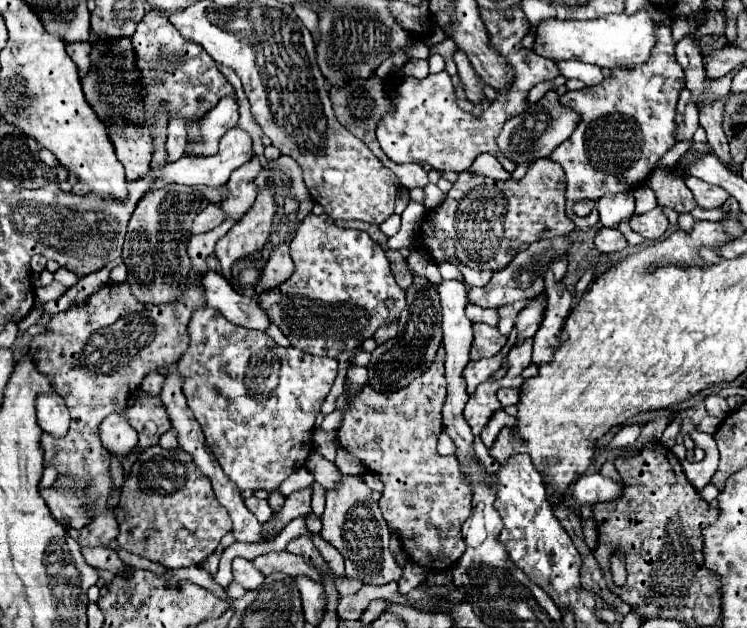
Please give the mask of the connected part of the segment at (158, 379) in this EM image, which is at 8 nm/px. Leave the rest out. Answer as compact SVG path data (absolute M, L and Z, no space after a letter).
M150 372L144 382L142 382L142 390L148 392L150 396L158 396L162 392L162 384L164 384L164 376L160 372Z

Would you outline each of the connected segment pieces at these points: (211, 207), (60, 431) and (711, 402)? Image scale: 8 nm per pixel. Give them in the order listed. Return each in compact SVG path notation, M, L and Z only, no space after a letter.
M208 204L196 218L194 218L194 224L192 224L192 234L202 234L202 232L208 232L212 228L216 228L220 222L224 220L224 212L218 204Z
M48 392L48 394L40 394L36 398L36 410L38 410L38 424L44 432L52 434L52 436L64 436L68 432L68 424L70 424L70 416L68 416L68 408L62 400L62 396L58 396L58 392Z
M714 394L706 396L704 404L706 404L706 412L708 412L710 416L716 416L716 418L726 418L728 412L730 412L728 402L726 402L724 398L720 398L720 396L714 396Z

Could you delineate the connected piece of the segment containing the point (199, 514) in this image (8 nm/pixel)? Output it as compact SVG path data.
M146 448L124 478L116 510L120 524L118 544L142 558L158 562L170 570L200 564L210 556L220 538L232 530L232 520L218 504L210 480L196 468L192 456L182 448Z

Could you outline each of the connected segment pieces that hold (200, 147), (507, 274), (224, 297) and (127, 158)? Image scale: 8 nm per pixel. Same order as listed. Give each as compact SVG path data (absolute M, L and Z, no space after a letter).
M224 96L214 110L210 110L200 126L202 142L200 144L188 144L186 152L196 156L210 156L218 150L218 140L238 124L240 112L238 112L238 98L236 96Z
M558 236L552 240L538 240L538 242L530 244L530 248L526 248L524 252L518 252L516 258L506 268L502 268L502 272L494 272L488 286L470 288L468 300L482 308L498 308L504 304L512 304L516 300L532 300L532 298L540 296L544 292L542 274L544 274L546 266L550 264L550 260L554 260L554 256L558 256L558 252L566 254L568 244L570 244L568 236Z
M204 272L196 282L206 290L206 304L218 310L228 322L256 330L268 328L270 320L266 312L252 298L234 292L222 274Z
M146 126L112 128L110 136L116 146L116 156L126 168L126 182L134 182L150 170L152 140Z

